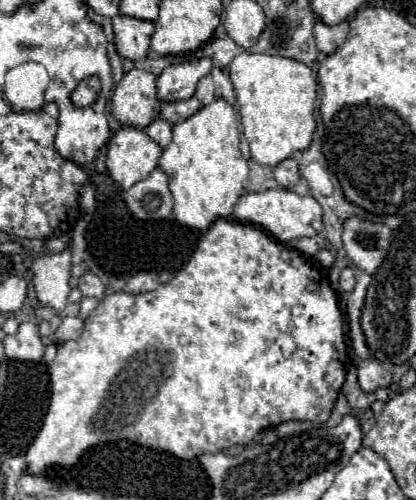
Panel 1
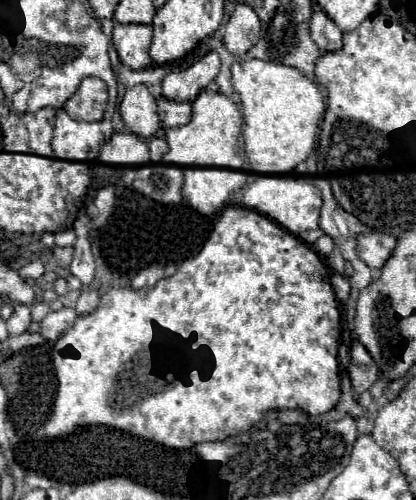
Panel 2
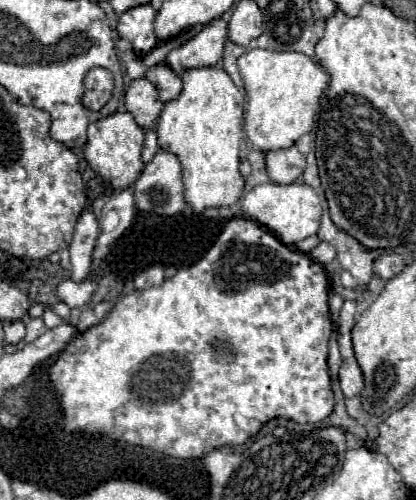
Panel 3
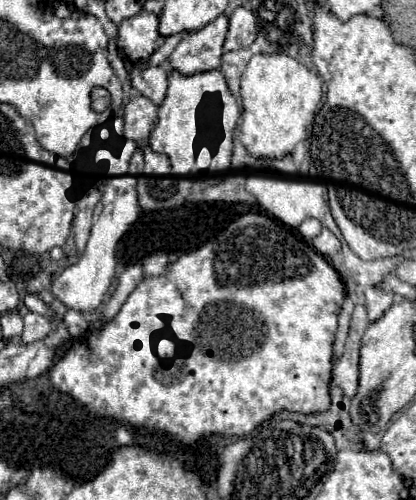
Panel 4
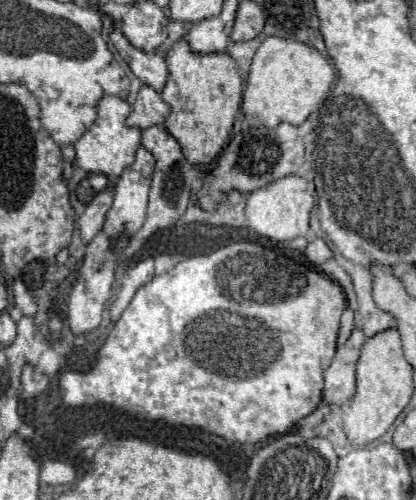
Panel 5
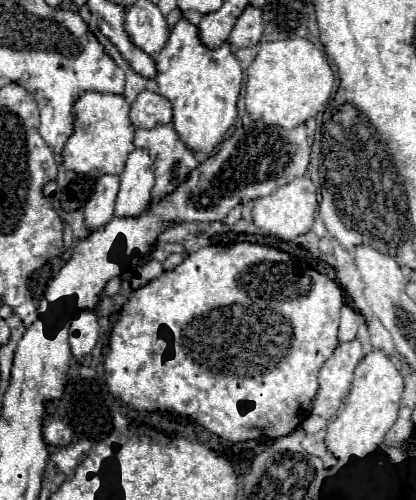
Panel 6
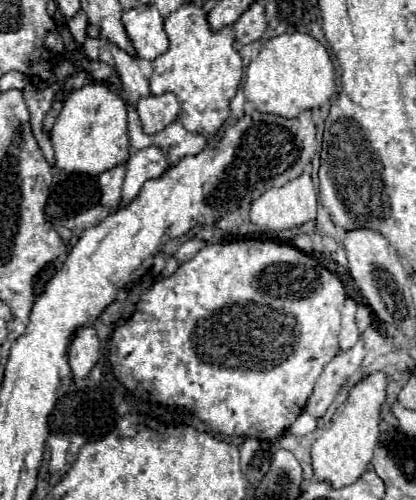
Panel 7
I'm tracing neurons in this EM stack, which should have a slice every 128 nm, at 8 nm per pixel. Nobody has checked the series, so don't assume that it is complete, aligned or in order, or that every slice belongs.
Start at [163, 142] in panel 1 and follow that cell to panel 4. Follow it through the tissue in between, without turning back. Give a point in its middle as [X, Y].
[81, 286]

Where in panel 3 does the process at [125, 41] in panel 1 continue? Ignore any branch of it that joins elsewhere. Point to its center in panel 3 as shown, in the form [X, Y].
[137, 25]

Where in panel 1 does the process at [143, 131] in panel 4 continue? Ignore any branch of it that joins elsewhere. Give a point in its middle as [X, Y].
[134, 100]

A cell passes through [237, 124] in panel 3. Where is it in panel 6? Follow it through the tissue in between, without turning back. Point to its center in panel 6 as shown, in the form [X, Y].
[203, 83]

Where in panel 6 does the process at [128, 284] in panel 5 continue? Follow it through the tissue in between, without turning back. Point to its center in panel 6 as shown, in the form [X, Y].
[150, 271]

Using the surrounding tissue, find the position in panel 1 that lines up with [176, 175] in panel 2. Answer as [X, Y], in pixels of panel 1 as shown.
[170, 191]

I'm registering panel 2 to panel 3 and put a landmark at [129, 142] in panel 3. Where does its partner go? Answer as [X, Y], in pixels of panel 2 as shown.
[132, 153]

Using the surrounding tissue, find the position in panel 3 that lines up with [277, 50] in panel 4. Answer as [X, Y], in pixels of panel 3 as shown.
[284, 43]

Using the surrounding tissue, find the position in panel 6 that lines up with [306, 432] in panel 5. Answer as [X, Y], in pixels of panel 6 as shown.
[300, 431]

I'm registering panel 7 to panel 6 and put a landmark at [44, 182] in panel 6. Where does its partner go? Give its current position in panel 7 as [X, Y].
[44, 186]

